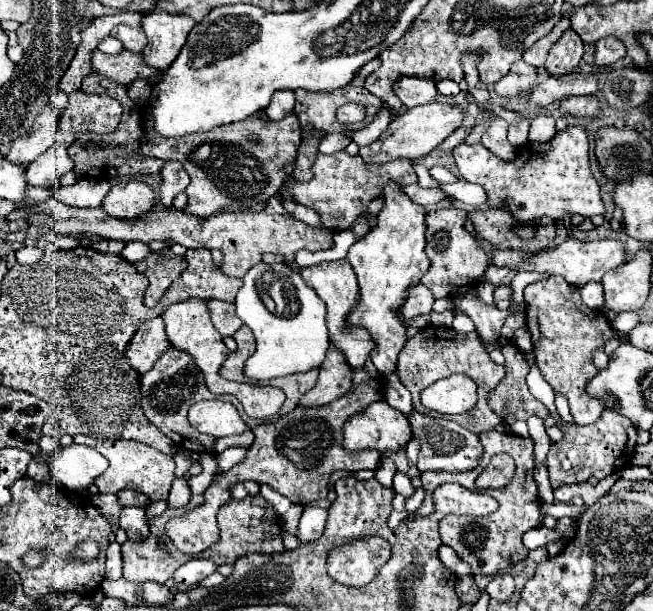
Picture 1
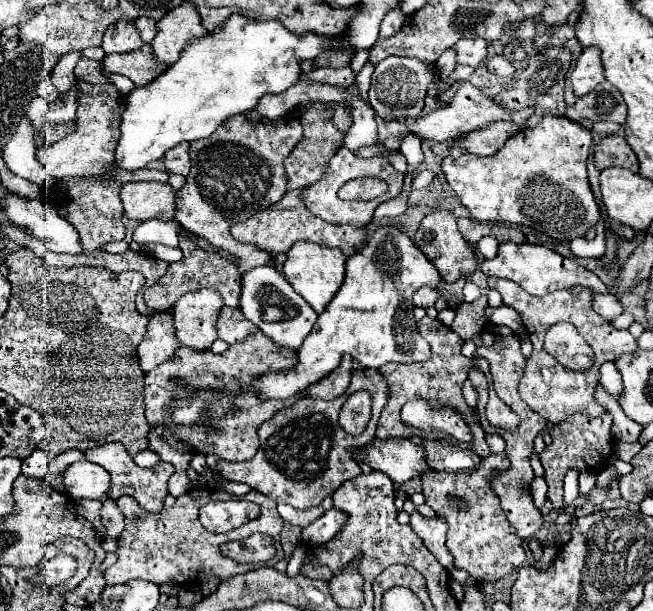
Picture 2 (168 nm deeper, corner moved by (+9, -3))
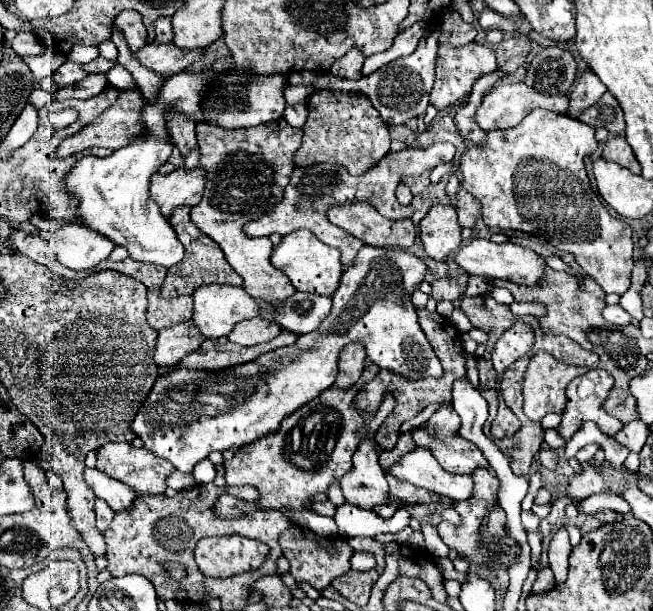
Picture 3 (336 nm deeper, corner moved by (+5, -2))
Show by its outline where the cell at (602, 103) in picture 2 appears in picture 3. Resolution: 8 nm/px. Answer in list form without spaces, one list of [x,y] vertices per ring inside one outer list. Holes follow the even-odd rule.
[[[605,92],[599,102],[595,102],[589,110],[583,110],[577,116],[581,122],[591,124],[593,128],[607,128],[611,134],[623,134],[625,132],[625,120],[623,120],[623,110],[613,98],[613,94]]]

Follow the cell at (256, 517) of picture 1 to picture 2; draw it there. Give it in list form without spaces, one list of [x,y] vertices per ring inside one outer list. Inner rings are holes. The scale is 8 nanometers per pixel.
[[[197,487],[197,489],[191,489],[185,495],[177,497],[177,501],[171,509],[161,509],[159,513],[145,511],[133,497],[127,497],[127,495],[119,497],[115,503],[121,509],[121,513],[125,515],[125,531],[117,537],[117,563],[105,571],[107,585],[117,585],[117,583],[125,583],[131,579],[145,579],[145,581],[151,581],[155,585],[175,581],[179,587],[181,585],[199,587],[209,577],[217,577],[219,581],[227,581],[231,577],[247,573],[255,567],[233,563],[231,559],[221,555],[219,547],[227,541],[245,539],[253,533],[267,533],[275,541],[277,555],[271,561],[267,561],[265,565],[273,567],[277,561],[283,559],[283,549],[279,543],[283,519],[277,513],[277,505],[271,499],[267,503],[267,509],[263,507],[263,513],[257,519],[247,521],[245,525],[241,525],[241,529],[233,529],[229,533],[215,535],[215,533],[209,533],[199,523],[199,513],[197,513],[199,507],[213,501],[213,497],[217,497],[217,493],[213,489]]]

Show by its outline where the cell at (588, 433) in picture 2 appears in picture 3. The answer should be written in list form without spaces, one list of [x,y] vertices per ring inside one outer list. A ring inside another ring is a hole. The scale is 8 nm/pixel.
[[[591,368],[587,374],[577,376],[567,386],[567,406],[563,420],[557,428],[563,440],[569,440],[585,422],[593,420],[605,434],[609,430],[621,430],[623,422],[609,416],[601,406],[613,386],[613,378],[599,368]]]

